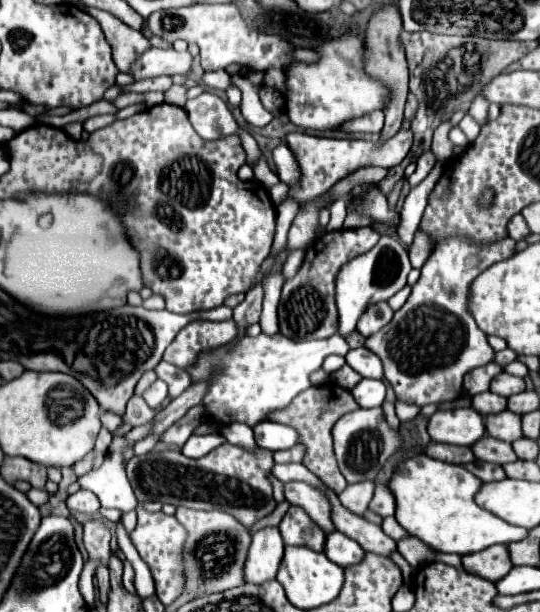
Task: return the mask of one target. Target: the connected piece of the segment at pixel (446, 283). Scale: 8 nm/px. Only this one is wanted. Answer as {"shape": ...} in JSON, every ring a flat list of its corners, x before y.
{"shape":[[447,237,433,247,407,303,395,311,387,327,365,341,365,347,383,361,385,379,395,389,399,401,419,407,455,401,463,393,465,373,495,359,487,335,477,327,467,309,469,289,487,267,511,257,513,247,515,241,509,237,487,245,467,241,467,237]]}

